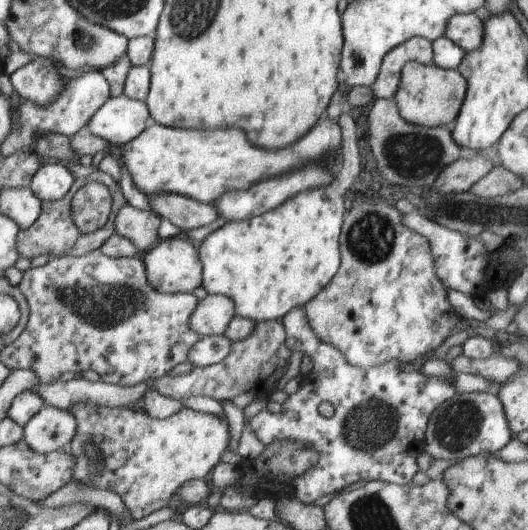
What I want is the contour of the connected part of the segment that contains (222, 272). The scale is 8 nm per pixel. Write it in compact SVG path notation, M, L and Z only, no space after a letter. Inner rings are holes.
M342 136L342 161L336 171L336 178L328 186L300 192L278 204L274 210L263 213L248 221L226 222L211 232L199 248L202 262L202 286L208 294L220 294L234 300L235 315L252 322L281 321L294 308L304 307L334 278L341 262L340 235L345 213L344 194L360 178L360 152L358 140Z

